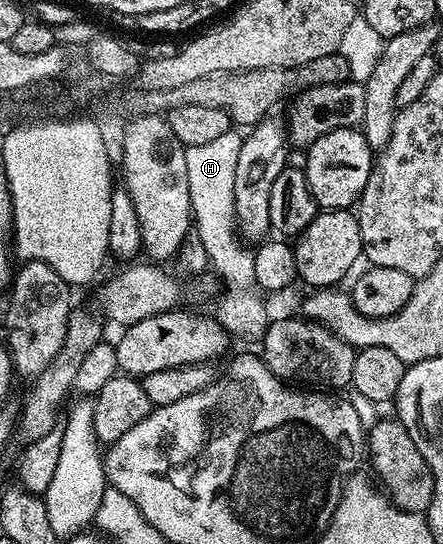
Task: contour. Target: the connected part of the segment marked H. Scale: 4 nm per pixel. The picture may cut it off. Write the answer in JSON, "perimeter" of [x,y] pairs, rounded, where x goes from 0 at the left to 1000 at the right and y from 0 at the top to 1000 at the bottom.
{"perimeter":[[[530,239],[494,250],[492,256],[476,257],[474,263],[449,265],[420,270],[422,287],[422,335],[424,351],[431,358],[436,390],[436,419],[447,426],[472,474],[472,489],[492,507],[492,513],[508,522],[510,531],[497,544],[481,583],[497,596],[508,610],[524,619],[551,621],[564,610],[585,603],[596,603],[612,590],[612,577],[605,577],[596,555],[589,551],[591,539],[576,515],[573,471],[546,450],[551,447],[535,436],[533,401],[528,397],[528,335],[533,296],[540,290],[540,272],[544,270],[546,248]]]}

